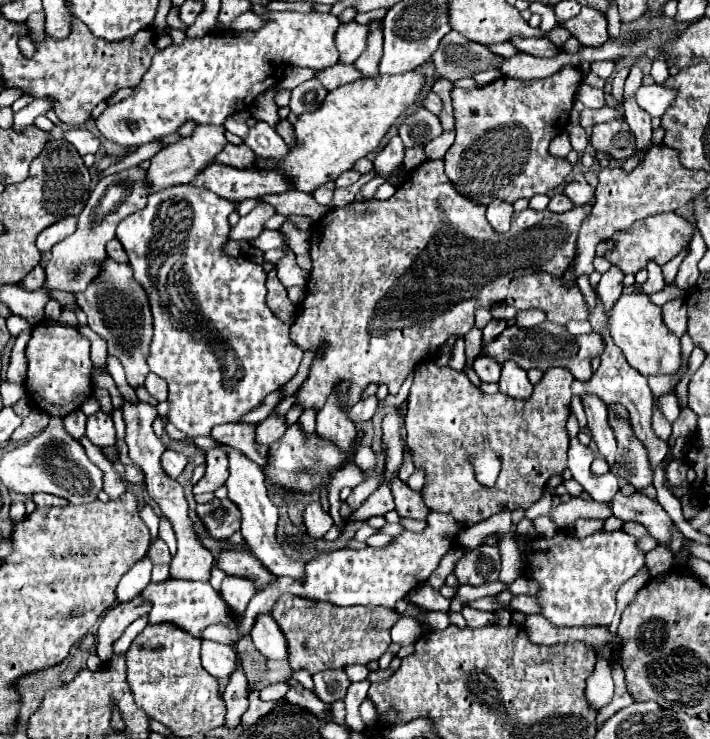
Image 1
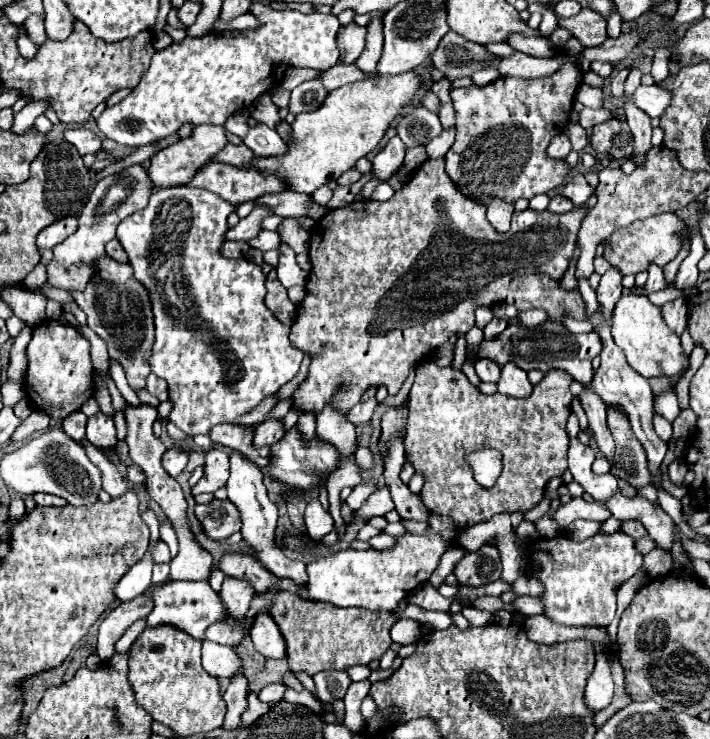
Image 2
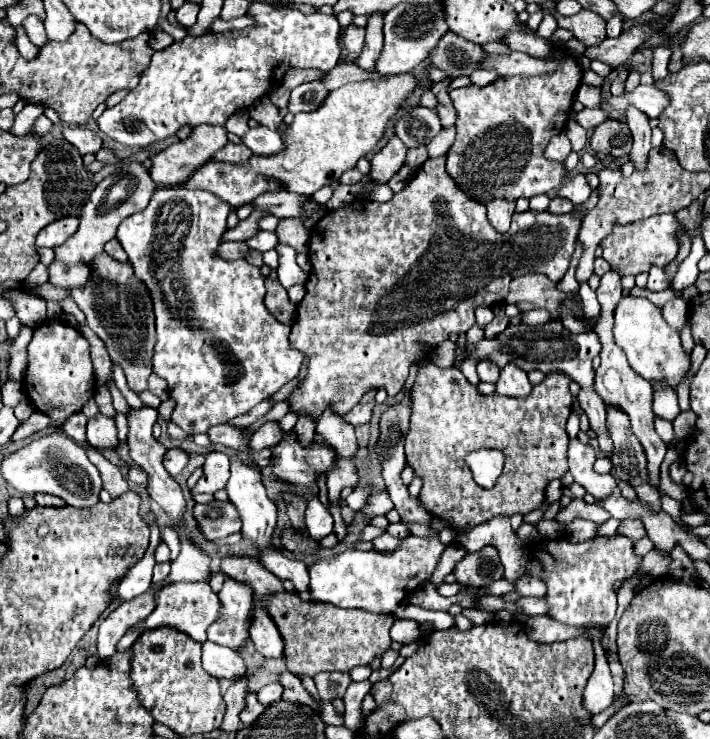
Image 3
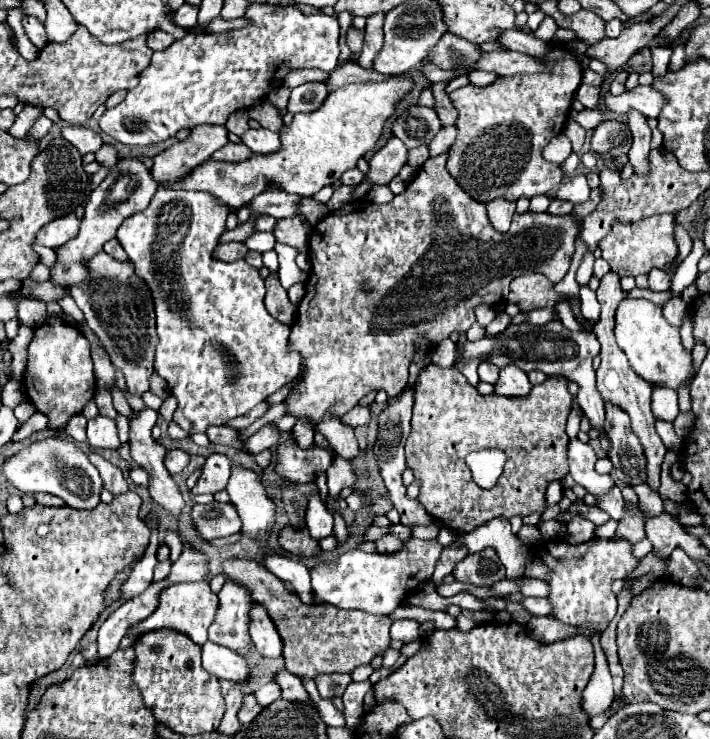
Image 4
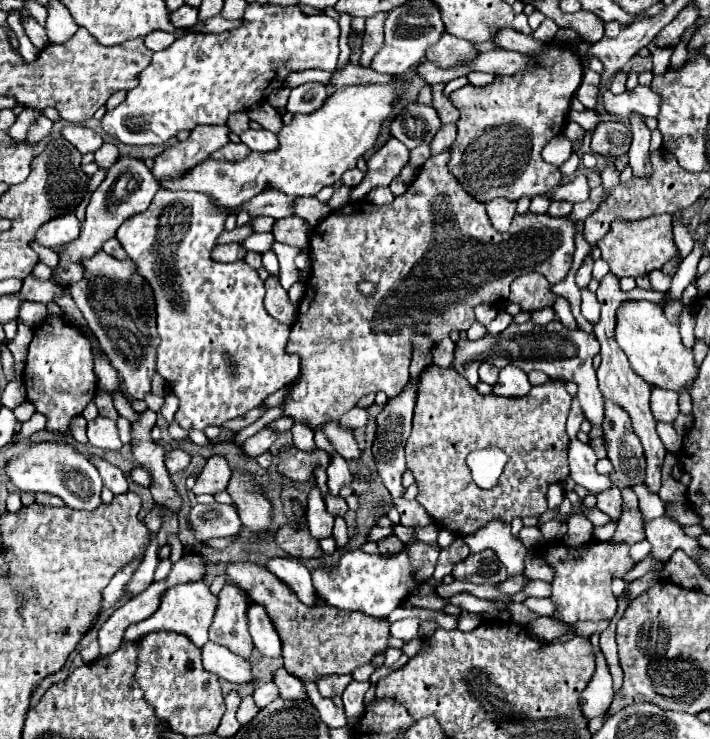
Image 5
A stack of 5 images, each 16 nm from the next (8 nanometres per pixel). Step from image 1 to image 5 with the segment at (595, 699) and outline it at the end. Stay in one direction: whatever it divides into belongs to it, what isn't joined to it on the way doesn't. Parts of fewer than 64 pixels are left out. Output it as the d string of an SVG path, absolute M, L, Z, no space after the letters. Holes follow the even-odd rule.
M593 634L589 639L591 644L596 648L595 672L588 684L588 688L582 692L580 696L580 708L586 716L586 720L592 720L600 714L604 714L614 698L614 690L612 690L612 676L606 668L604 656L599 647L600 634Z

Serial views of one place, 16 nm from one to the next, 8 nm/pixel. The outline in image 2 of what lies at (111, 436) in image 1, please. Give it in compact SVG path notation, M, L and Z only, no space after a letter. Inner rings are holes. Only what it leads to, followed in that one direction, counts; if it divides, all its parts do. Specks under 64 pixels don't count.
M98 412L96 416L88 418L88 432L86 438L92 446L96 448L116 448L118 438L116 438L116 428L114 428L114 420L110 416L104 416L102 412Z

